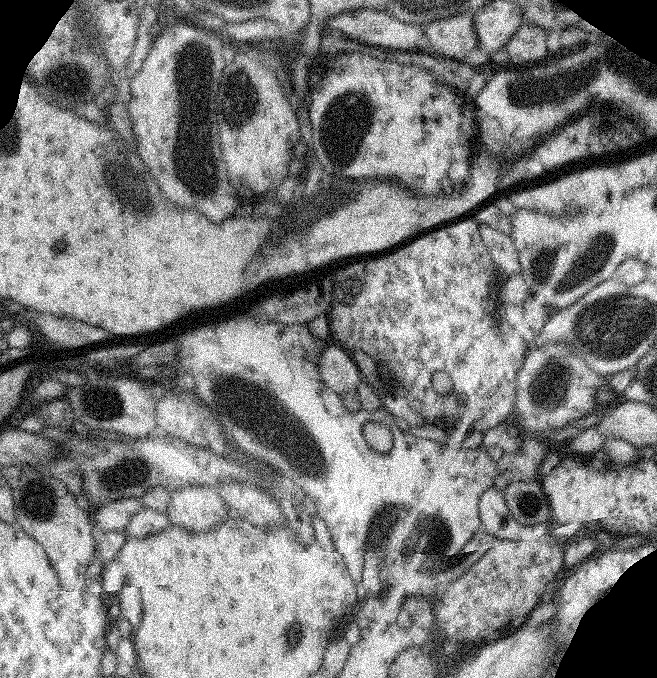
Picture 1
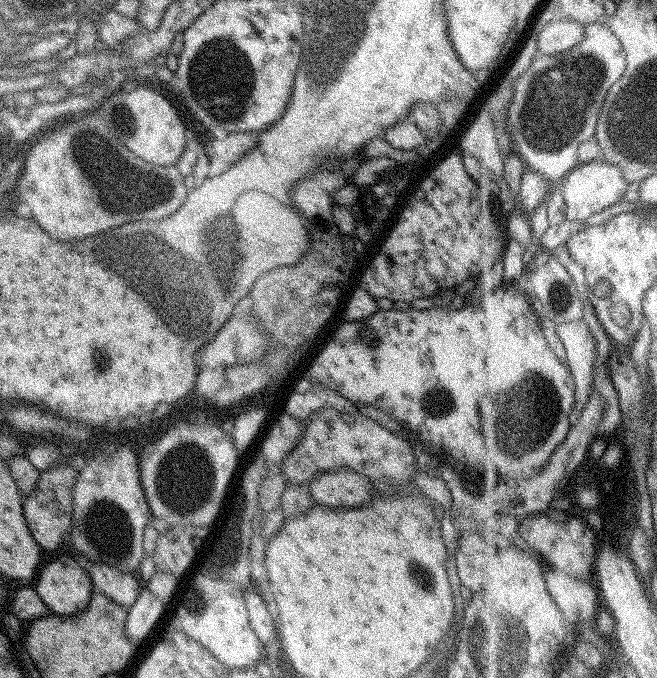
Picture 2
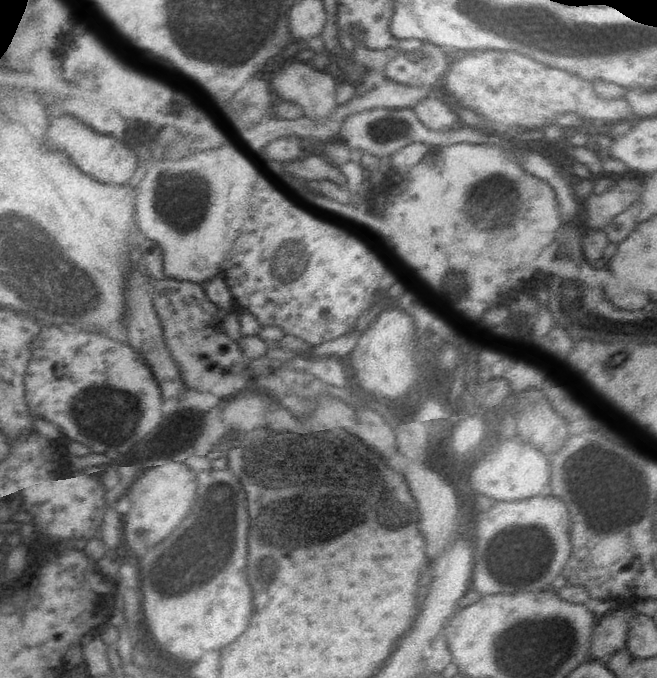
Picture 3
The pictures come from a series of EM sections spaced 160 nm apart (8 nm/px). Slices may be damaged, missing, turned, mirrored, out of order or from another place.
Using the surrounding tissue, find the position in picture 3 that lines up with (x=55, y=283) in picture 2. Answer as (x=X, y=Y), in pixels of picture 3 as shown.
(x=279, y=629)

